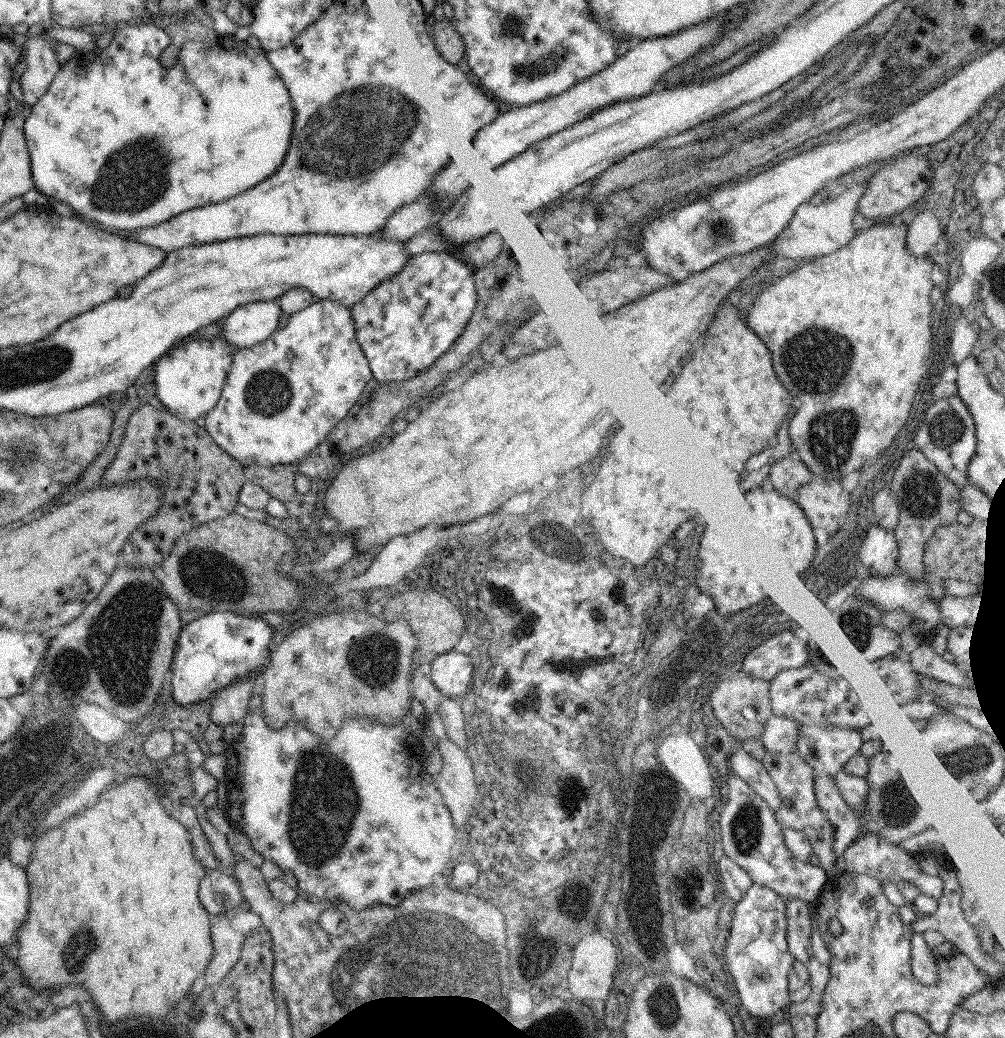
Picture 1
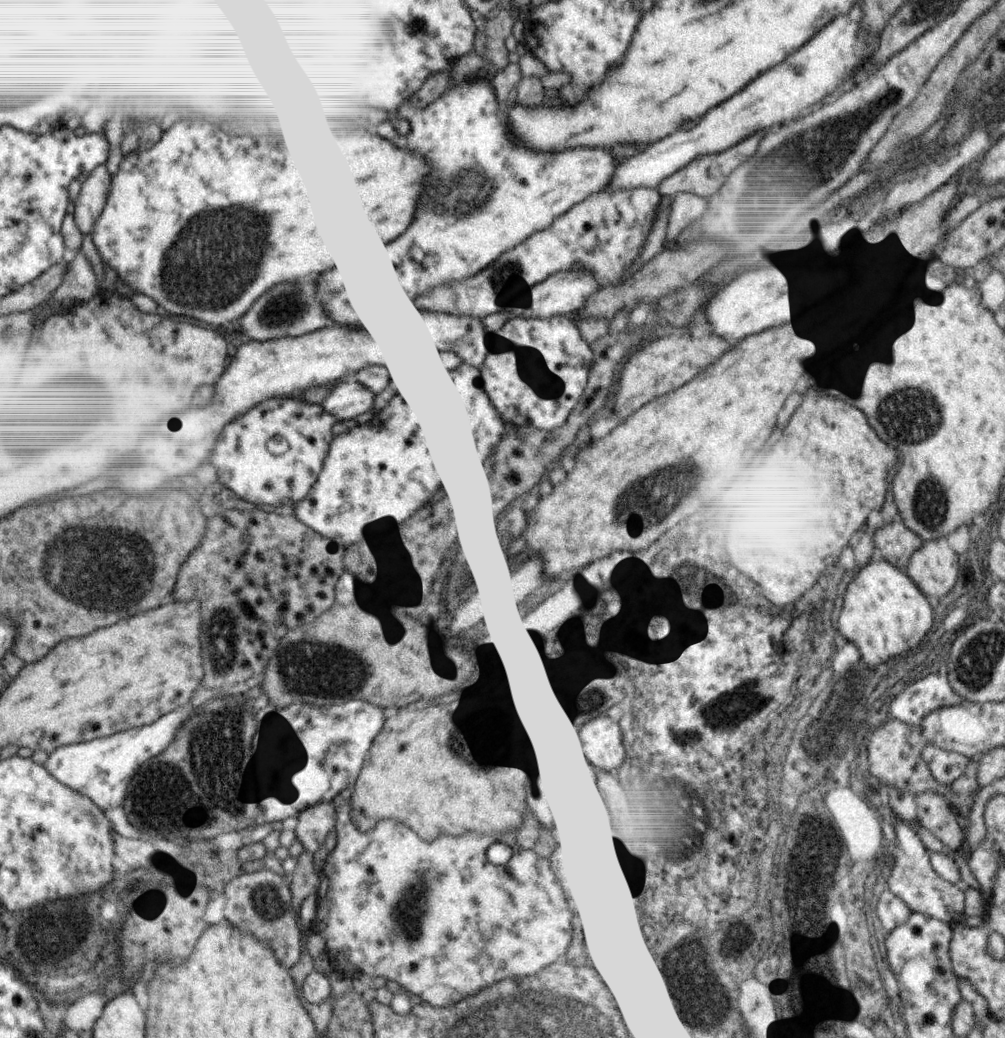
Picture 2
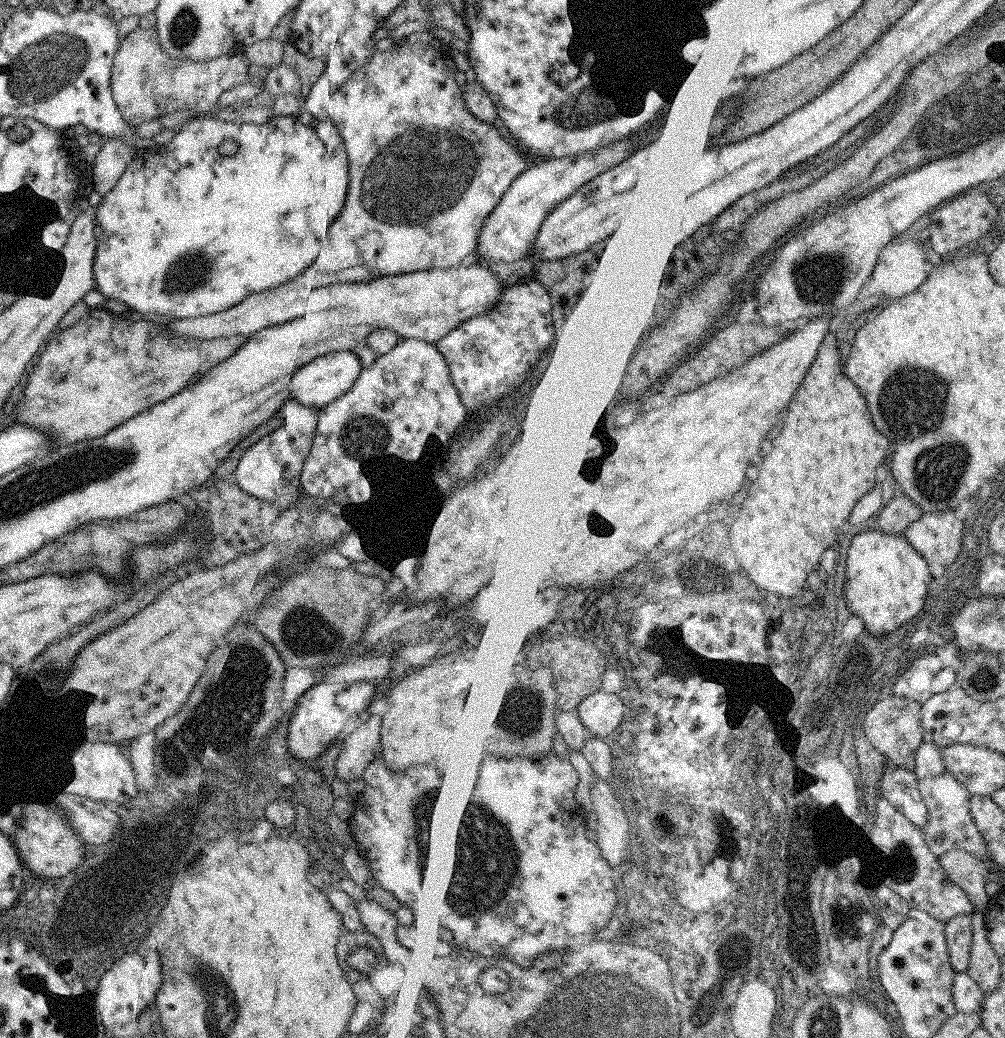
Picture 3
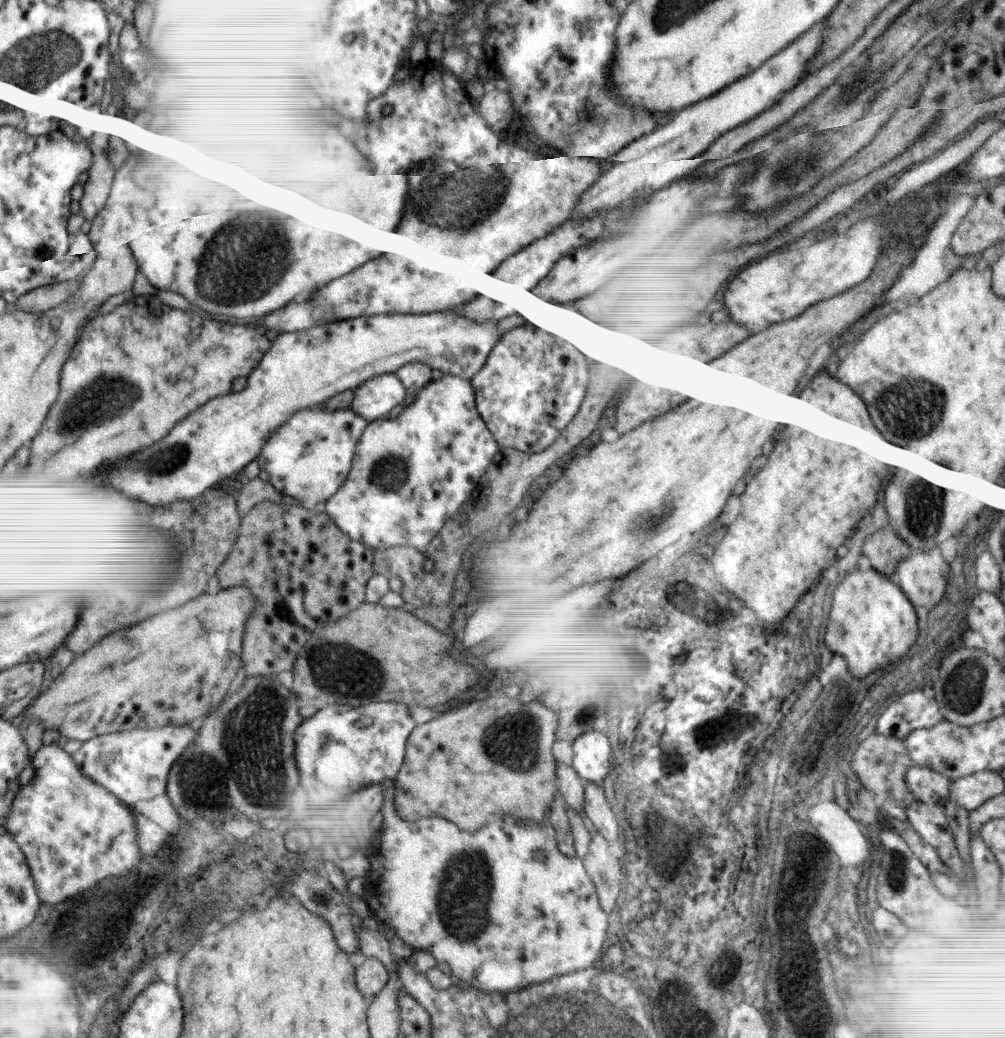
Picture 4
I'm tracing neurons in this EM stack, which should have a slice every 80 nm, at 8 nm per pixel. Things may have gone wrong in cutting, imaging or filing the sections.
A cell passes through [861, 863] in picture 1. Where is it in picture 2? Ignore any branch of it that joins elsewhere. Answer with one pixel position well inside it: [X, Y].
[1003, 826]

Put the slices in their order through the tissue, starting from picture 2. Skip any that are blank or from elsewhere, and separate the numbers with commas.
2, 4, 1, 3

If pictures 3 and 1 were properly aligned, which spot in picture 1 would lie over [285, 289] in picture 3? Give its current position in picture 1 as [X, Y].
[219, 208]

